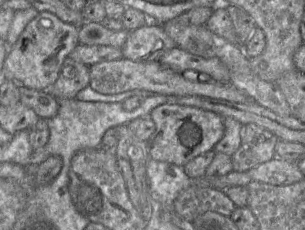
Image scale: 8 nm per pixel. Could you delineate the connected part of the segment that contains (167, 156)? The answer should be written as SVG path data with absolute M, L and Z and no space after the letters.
M164 103L150 112L155 131L148 140L149 157L185 166L196 156L214 149L224 135L223 117L215 112L175 103Z

